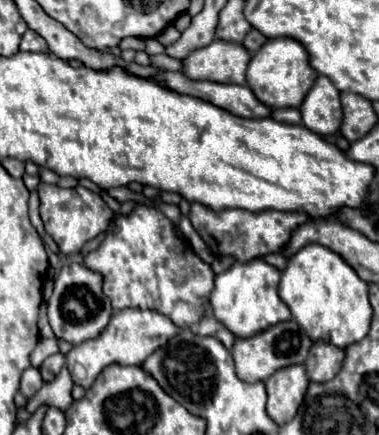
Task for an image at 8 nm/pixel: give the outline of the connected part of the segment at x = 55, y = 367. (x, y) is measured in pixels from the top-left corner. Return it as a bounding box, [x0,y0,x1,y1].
[41,354,65,382]

